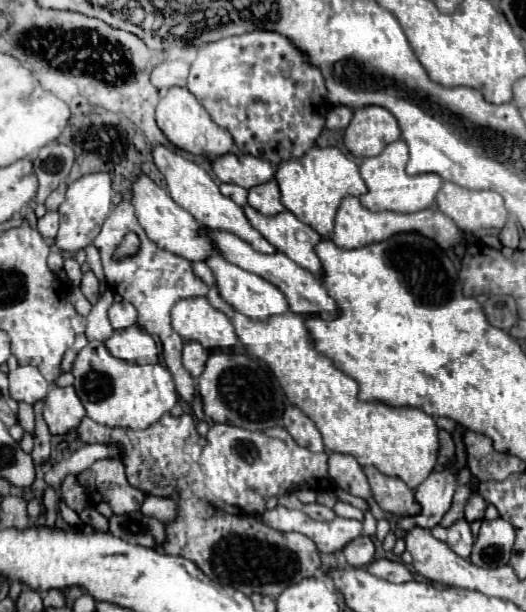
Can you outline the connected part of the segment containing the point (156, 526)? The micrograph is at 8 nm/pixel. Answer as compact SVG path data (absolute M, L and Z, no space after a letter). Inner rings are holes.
M131 511L123 515L113 515L109 519L111 535L149 549L157 549L167 541L165 523L155 517L147 517L141 511Z

